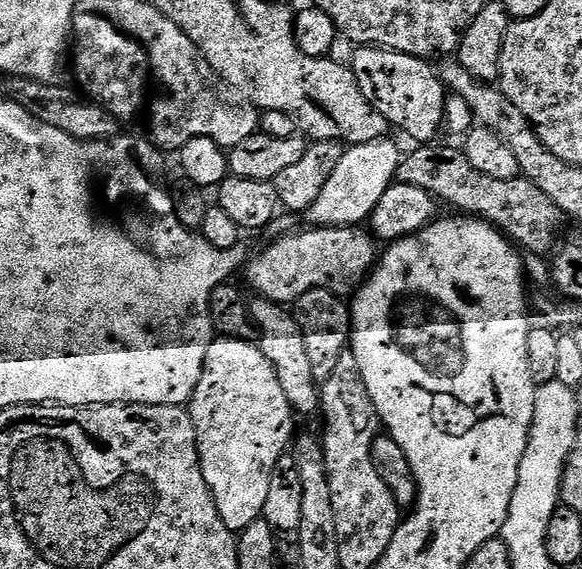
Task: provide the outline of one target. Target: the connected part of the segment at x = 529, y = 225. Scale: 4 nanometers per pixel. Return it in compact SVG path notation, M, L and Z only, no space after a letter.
M420 144L409 154L407 151L401 157L395 181L414 184L414 188L422 188L437 203L444 205L445 202L461 215L489 222L507 235L521 251L544 256L548 249L551 251L557 245L556 233L566 222L566 215L556 207L554 200L550 200L550 196L546 196L546 192L523 176L514 180L494 180L494 176L482 176L474 164L466 160L463 149L440 145Z

